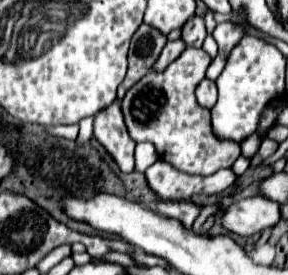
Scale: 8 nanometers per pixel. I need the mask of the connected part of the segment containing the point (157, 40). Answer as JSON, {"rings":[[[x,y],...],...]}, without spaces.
{"rings":[[[141,24],[137,28],[137,32],[133,34],[133,40],[131,40],[131,48],[129,48],[129,70],[117,92],[119,98],[123,98],[125,92],[151,70],[151,66],[159,58],[159,52],[163,50],[165,42],[167,42],[167,36],[163,32],[159,32],[157,28],[153,28],[149,24]]]}

